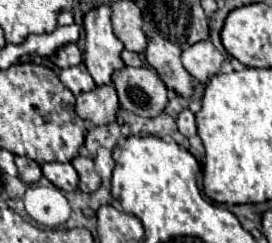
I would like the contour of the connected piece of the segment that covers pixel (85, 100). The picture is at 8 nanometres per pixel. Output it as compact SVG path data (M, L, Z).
M96 86L90 92L82 92L76 96L76 114L82 120L88 120L96 126L106 126L116 120L118 112L118 96L116 88L110 86Z

